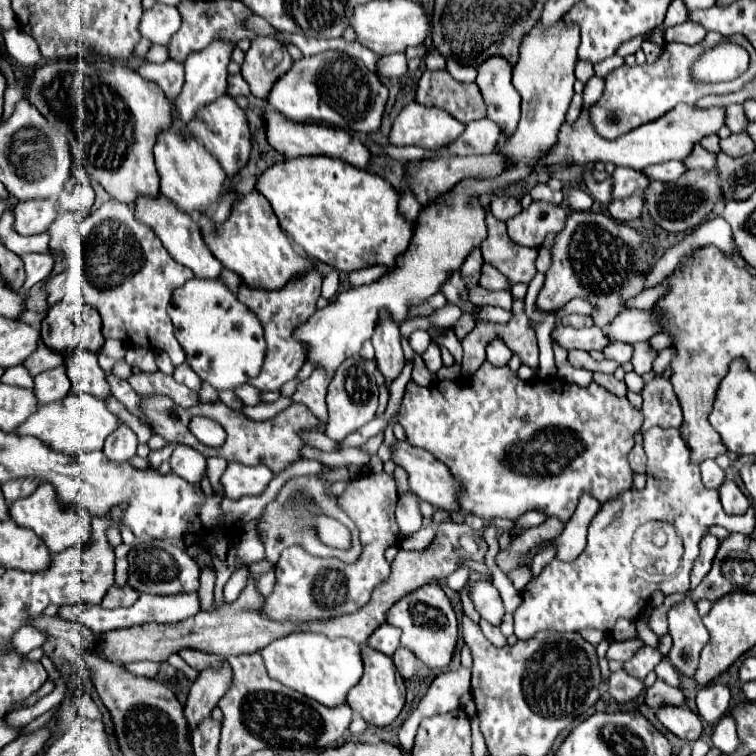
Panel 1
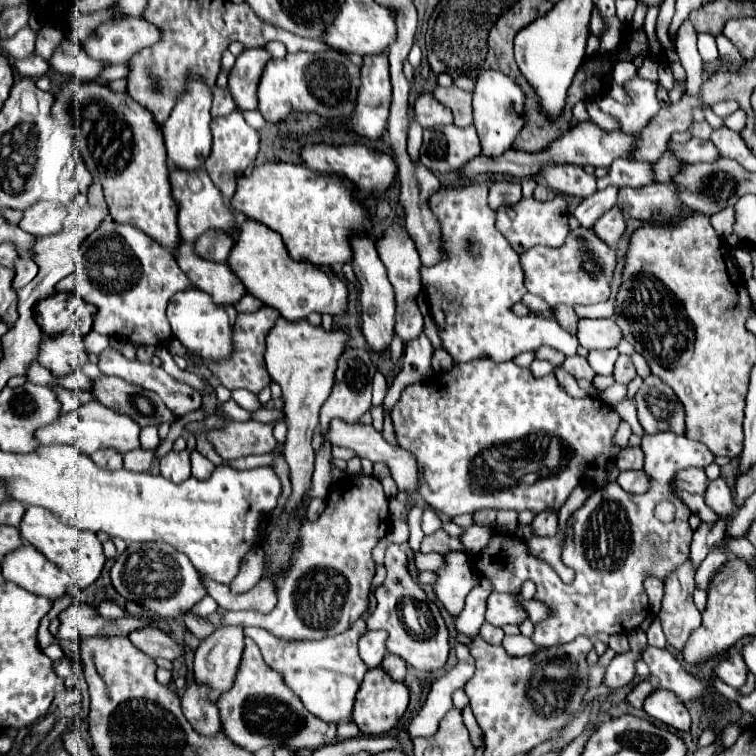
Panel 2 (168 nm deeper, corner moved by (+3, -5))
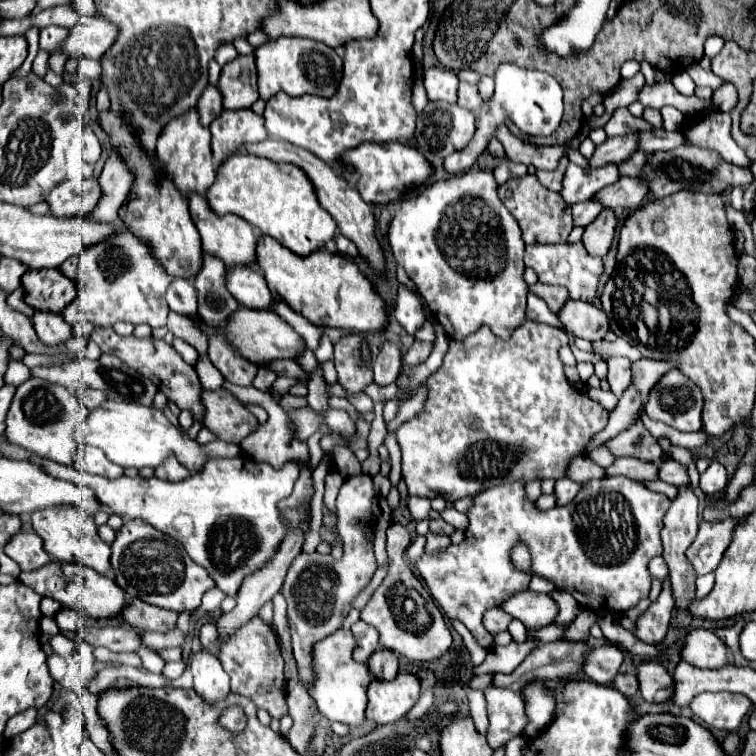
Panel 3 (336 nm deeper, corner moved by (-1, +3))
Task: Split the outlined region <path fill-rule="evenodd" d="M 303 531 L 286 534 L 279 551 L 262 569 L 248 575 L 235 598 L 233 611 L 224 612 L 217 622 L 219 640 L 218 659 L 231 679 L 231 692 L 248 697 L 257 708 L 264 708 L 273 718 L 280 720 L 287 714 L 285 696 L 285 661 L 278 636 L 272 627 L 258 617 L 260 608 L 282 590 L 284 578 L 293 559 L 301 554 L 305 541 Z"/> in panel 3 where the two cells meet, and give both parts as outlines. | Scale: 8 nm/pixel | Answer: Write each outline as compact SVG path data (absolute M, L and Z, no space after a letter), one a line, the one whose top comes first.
M294 531L286 534L283 542L280 545L279 551L273 555L273 558L268 564L265 564L262 569L255 571L252 575L248 575L242 582L240 590L235 598L236 606L233 611L228 613L224 612L217 622L219 640L225 639L225 636L229 636L230 633L236 632L237 628L240 628L241 624L247 620L252 619L253 616L258 615L260 608L271 601L274 596L279 594L282 590L284 578L288 568L291 567L293 559L301 554L302 545L305 541L303 531Z
M259 615L247 620L236 632L218 642L218 659L231 679L231 692L248 697L257 708L264 708L273 718L280 720L287 714L285 696L285 661L278 636Z

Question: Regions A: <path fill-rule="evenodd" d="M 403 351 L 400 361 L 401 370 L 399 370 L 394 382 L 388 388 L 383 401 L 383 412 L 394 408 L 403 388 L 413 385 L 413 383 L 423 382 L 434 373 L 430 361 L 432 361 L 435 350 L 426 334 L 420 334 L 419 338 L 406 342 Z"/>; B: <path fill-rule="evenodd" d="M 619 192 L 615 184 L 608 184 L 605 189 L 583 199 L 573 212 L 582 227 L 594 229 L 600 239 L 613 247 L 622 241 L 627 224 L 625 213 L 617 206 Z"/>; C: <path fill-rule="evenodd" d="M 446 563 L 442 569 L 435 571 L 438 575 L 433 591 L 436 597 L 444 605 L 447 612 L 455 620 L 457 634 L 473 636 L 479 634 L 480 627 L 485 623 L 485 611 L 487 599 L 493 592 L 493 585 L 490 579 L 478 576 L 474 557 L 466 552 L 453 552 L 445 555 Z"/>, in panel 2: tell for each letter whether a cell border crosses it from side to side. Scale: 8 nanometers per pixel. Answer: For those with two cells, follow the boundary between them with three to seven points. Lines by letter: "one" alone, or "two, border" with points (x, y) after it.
A: one
B: two, border (616, 206), (614, 205), (608, 209), (592, 227)
C: two, border (480, 577), (465, 596), (463, 609), (454, 619)

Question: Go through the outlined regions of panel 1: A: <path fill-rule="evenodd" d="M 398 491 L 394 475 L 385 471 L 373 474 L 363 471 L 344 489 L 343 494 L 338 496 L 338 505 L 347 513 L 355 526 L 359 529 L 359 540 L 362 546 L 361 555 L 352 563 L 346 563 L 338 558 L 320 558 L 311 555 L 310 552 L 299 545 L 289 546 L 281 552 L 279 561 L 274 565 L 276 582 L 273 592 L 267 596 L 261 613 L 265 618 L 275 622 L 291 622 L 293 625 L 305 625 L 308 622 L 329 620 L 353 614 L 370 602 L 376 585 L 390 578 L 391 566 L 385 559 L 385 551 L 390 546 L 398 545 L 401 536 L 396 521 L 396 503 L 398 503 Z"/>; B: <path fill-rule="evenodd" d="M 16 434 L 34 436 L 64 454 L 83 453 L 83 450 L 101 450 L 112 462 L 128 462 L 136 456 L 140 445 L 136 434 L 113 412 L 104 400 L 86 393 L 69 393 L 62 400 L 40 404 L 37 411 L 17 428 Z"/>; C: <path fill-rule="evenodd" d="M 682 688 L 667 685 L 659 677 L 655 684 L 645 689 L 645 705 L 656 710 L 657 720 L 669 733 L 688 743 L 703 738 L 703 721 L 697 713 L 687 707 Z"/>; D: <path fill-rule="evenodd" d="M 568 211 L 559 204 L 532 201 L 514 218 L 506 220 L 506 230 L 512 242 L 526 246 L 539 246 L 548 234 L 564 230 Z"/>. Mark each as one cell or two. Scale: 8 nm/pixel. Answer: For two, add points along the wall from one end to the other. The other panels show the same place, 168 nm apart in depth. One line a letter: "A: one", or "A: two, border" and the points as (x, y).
A: one
B: two, border (121, 422), (103, 443), (102, 451)
C: two, border (685, 705), (665, 704), (656, 710)
D: one

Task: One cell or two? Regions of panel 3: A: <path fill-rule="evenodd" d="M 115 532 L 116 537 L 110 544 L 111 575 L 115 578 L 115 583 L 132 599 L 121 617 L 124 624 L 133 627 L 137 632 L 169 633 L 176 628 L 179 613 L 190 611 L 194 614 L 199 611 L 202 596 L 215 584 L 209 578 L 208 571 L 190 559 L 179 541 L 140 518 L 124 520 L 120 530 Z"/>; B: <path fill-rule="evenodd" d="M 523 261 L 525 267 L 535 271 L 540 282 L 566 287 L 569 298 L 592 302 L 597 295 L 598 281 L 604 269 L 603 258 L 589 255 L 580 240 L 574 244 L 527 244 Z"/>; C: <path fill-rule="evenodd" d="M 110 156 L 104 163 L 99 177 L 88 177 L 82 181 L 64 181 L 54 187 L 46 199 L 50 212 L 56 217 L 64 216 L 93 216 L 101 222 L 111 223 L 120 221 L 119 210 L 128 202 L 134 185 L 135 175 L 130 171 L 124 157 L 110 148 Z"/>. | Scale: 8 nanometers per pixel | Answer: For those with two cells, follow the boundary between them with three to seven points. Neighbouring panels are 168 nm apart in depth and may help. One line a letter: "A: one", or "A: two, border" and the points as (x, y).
A: two, border (132, 599), (137, 597), (149, 604), (175, 610), (178, 613)
B: one
C: two, border (99, 177), (98, 181), (102, 188), (102, 196), (95, 205), (92, 214)

